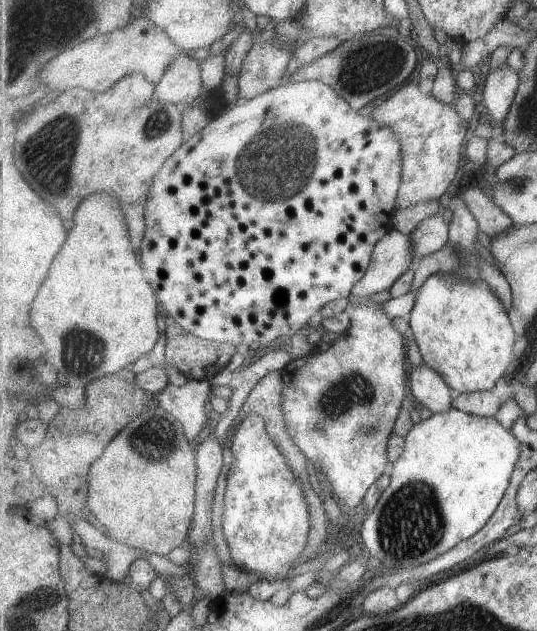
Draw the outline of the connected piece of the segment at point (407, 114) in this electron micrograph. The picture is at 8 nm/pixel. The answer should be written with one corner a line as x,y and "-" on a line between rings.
419,82
409,83
394,91
392,95
384,98
371,111
371,116
382,122
382,125
391,127
401,143
403,153
403,172
401,188
397,199
398,208
412,208
421,202
438,201
444,193
451,191
451,184
456,179
456,173
462,166
462,145
468,133
468,122
458,113
452,104
447,104
432,92
423,92

